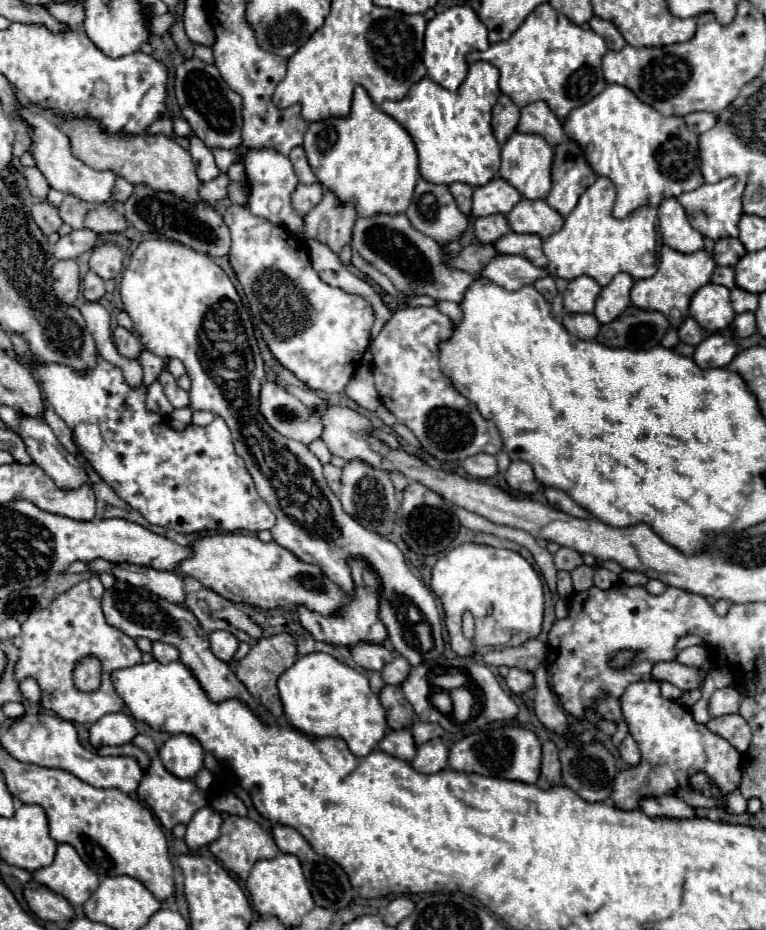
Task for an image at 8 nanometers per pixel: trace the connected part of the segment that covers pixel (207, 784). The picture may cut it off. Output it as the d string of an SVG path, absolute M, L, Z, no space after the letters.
M201 769L201 771L195 775L195 779L193 779L193 781L197 783L197 787L201 787L201 789L205 789L205 791L211 791L211 789L213 789L213 785L215 785L213 773L211 773L211 771L207 771L207 769Z

